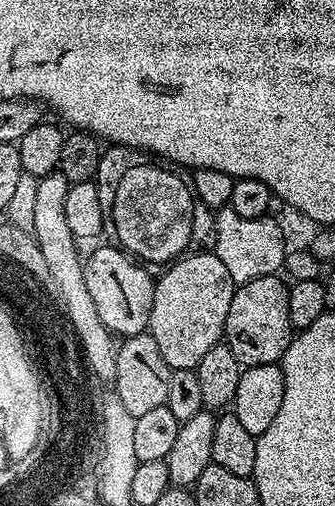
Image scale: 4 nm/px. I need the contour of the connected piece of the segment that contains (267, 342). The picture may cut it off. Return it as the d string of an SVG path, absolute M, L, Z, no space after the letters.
M264 275L260 279L252 279L248 283L237 286L232 295L232 303L228 303L228 319L224 330L224 344L236 355L239 366L251 369L261 365L277 365L288 351L292 340L292 330L288 319L288 291L290 285L281 281L281 276Z

